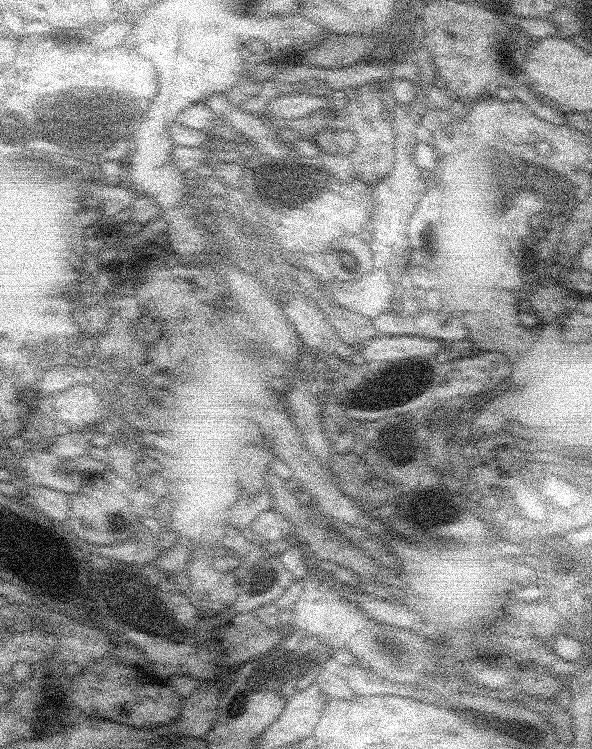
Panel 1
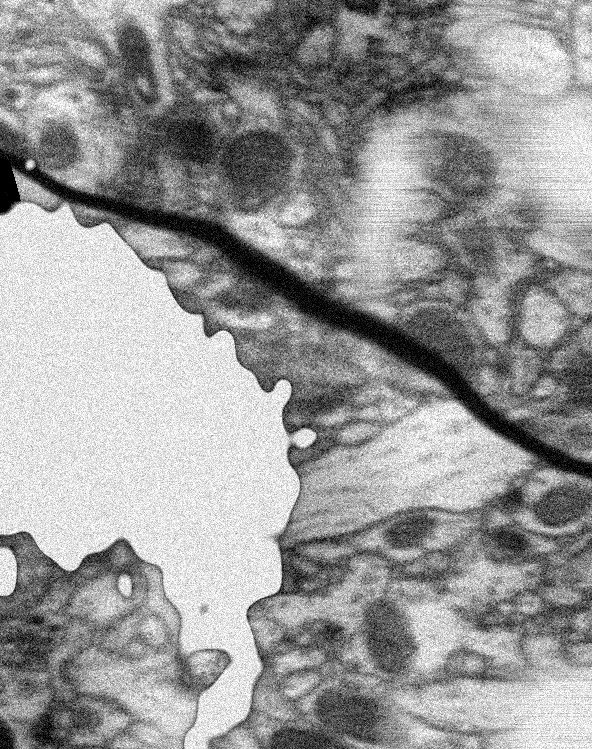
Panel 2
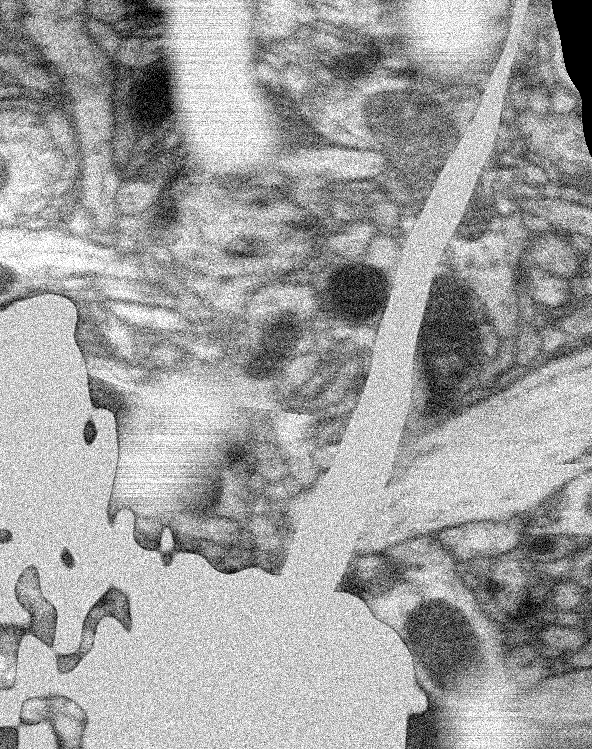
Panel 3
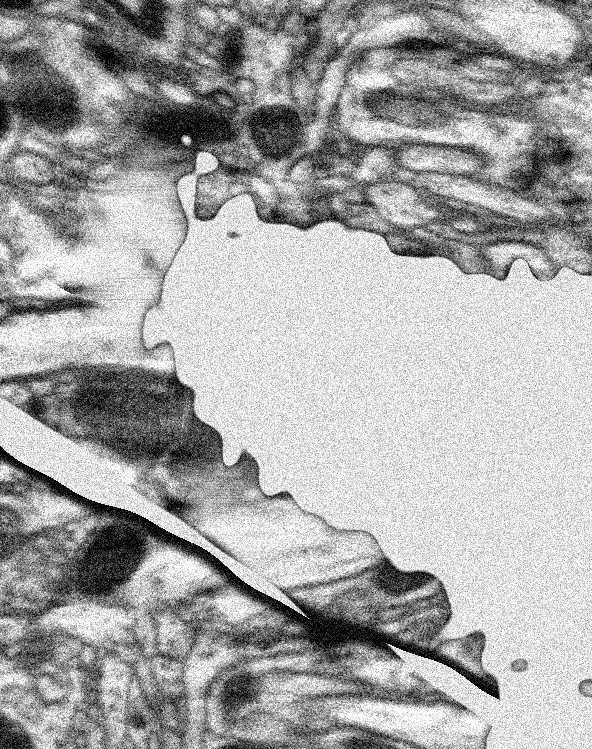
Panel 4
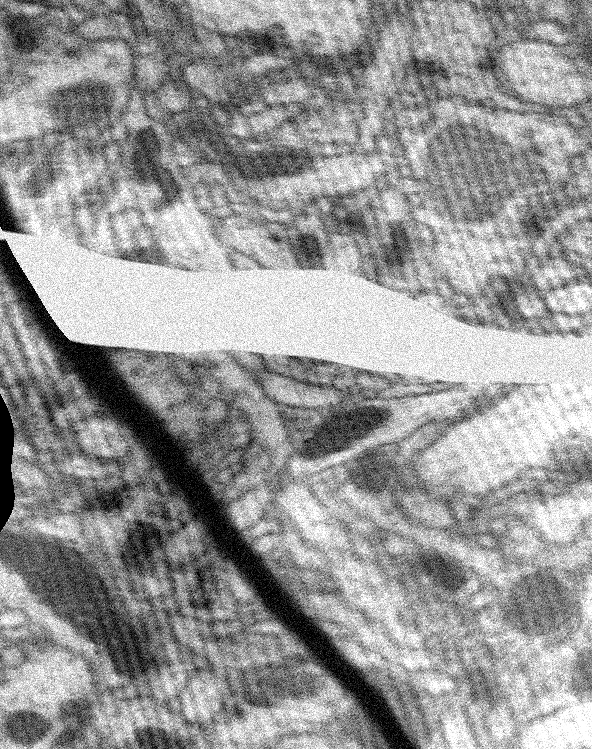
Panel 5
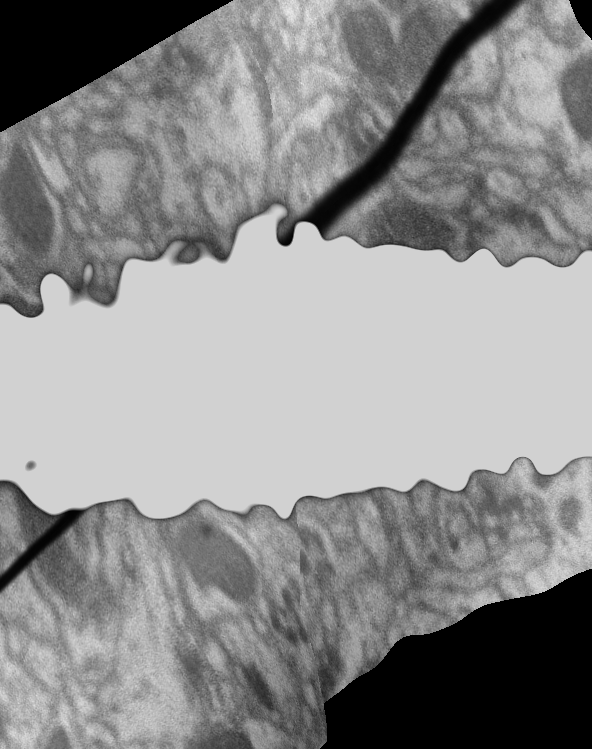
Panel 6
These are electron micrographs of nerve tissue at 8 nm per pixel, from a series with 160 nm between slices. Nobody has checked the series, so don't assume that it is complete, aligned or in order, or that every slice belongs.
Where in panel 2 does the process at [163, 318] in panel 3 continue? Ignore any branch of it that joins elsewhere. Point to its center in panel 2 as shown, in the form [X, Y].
[180, 274]

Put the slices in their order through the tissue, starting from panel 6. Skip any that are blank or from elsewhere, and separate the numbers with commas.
6, 1, 5, 3, 2, 4

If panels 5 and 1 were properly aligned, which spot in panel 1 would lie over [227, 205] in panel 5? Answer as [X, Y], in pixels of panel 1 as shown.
[245, 218]

